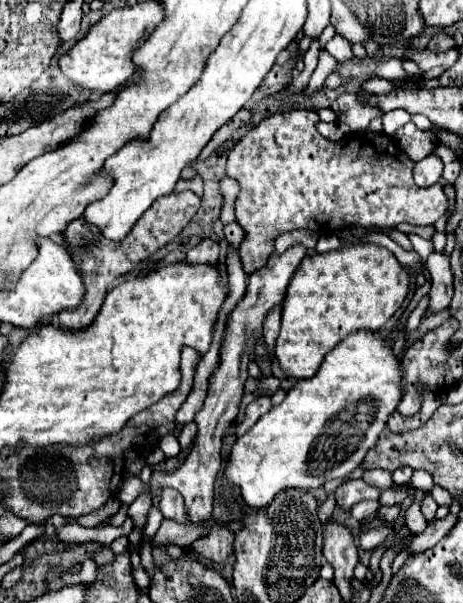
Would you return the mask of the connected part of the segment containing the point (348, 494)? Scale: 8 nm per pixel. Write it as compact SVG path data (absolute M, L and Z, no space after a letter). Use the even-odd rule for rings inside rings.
M349 480L345 484L341 484L337 490L337 504L345 510L349 510L353 504L361 502L361 500L379 500L379 494L381 490L369 486L367 482L363 480Z

